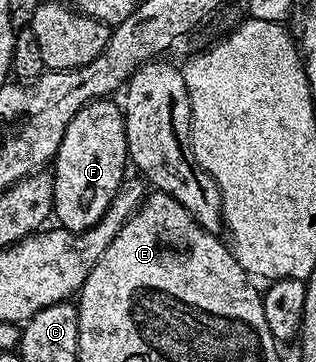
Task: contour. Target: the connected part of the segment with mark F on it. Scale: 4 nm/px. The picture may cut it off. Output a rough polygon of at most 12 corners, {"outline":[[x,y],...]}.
{"outline":[[82,107],[51,171],[55,221],[98,224],[130,166],[123,109]]}

